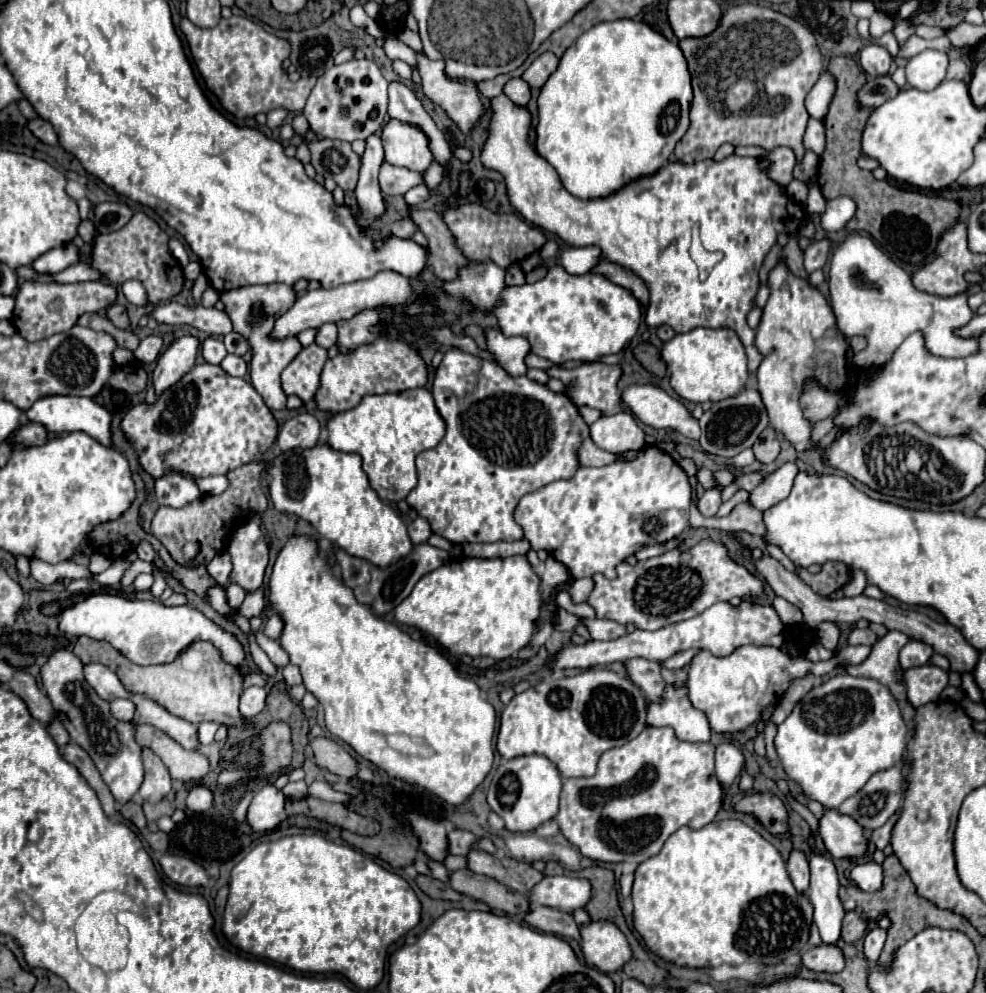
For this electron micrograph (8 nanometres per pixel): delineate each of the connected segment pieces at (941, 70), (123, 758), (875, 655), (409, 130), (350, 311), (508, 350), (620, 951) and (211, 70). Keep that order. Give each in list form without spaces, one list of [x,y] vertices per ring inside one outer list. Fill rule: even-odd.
[[[922,50],[906,64],[906,80],[912,88],[934,90],[944,78],[948,56],[940,50]]]
[[[58,650],[42,666],[42,684],[56,710],[56,716],[68,730],[70,738],[88,752],[102,780],[108,784],[114,800],[118,804],[126,804],[138,792],[144,780],[144,766],[140,756],[142,748],[136,742],[136,724],[120,722],[112,716],[110,702],[100,698],[84,680],[82,666],[84,664],[78,656],[68,650]]]
[[[890,630],[882,640],[878,640],[872,646],[868,660],[864,660],[858,666],[846,666],[846,672],[850,676],[874,678],[880,684],[888,684],[890,692],[898,698],[898,702],[902,706],[902,716],[908,722],[910,736],[912,736],[914,734],[914,708],[906,700],[906,686],[902,680],[902,672],[898,670],[900,668],[898,666],[898,652],[906,642],[908,642],[906,634],[902,634],[898,630]]]
[[[390,120],[382,130],[384,160],[394,166],[404,166],[414,172],[426,172],[432,164],[432,152],[428,150],[428,138],[422,130],[406,126],[398,120]]]
[[[384,270],[384,272],[376,272],[376,276],[368,278],[368,280],[356,280],[352,284],[342,284],[336,288],[320,288],[320,290],[308,290],[304,296],[300,296],[294,306],[282,314],[276,320],[274,338],[286,338],[286,336],[298,336],[302,330],[306,328],[318,328],[326,322],[340,322],[340,320],[350,320],[352,316],[356,316],[356,312],[368,310],[368,308],[378,308],[378,310],[392,310],[396,306],[402,306],[410,296],[414,294],[414,286],[412,280],[408,280],[406,276],[400,276],[398,272],[392,270]]]
[[[488,328],[486,330],[486,344],[488,350],[496,356],[498,364],[510,374],[510,376],[522,376],[526,374],[524,356],[530,352],[530,344],[522,336],[506,338],[500,330]]]
[[[590,922],[586,926],[580,926],[580,932],[586,962],[596,966],[604,974],[622,970],[622,966],[632,958],[630,944],[616,924]]]
[[[240,16],[222,18],[216,28],[196,28],[188,18],[182,18],[180,30],[188,40],[190,54],[204,84],[228,114],[236,118],[252,118],[258,112],[266,114],[274,108],[302,112],[317,78],[308,75],[296,82],[288,78],[282,70],[282,63],[291,52],[286,38],[278,38],[266,32],[260,24],[252,24],[252,20]]]

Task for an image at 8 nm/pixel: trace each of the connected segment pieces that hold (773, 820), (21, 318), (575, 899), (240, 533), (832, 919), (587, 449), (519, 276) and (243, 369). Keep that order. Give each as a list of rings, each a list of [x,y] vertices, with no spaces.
[[[756,792],[736,802],[736,810],[754,814],[770,834],[784,834],[788,830],[788,812],[784,802],[770,792]]]
[[[24,282],[16,292],[16,308],[12,322],[20,336],[28,342],[38,342],[50,338],[56,332],[70,330],[76,320],[86,312],[102,312],[116,300],[116,288],[104,282],[76,282],[76,284],[56,284],[56,282]]]
[[[546,876],[540,884],[534,886],[530,902],[562,912],[574,912],[578,908],[584,908],[590,898],[592,884],[588,884],[588,880],[570,876]]]
[[[250,518],[236,530],[228,554],[232,558],[230,582],[242,586],[246,594],[256,592],[262,586],[268,566],[268,544],[256,518]]]
[[[816,852],[810,856],[810,888],[808,898],[814,906],[814,922],[826,944],[840,940],[844,908],[838,898],[838,874],[834,862]]]
[[[590,438],[584,440],[584,444],[580,444],[576,454],[578,454],[580,466],[606,466],[616,458],[616,454],[610,454],[610,452],[598,448]]]
[[[512,264],[506,268],[506,284],[524,284],[524,282],[526,282],[526,278],[518,264]]]
[[[228,354],[222,362],[220,362],[220,368],[224,370],[224,372],[228,372],[230,376],[246,376],[248,374],[248,366],[246,366],[246,362],[240,358],[240,356],[236,356],[236,354]]]

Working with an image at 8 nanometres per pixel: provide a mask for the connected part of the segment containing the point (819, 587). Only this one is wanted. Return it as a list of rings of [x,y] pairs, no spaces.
[[[826,562],[818,574],[810,574],[808,570],[800,568],[798,576],[806,580],[806,584],[820,596],[828,596],[836,590],[840,590],[848,582],[848,568],[840,562]]]

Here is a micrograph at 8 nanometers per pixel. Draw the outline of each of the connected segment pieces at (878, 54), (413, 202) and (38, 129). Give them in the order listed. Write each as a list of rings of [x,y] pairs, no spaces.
[[[868,44],[860,52],[860,66],[870,76],[884,76],[884,74],[888,74],[890,64],[892,64],[892,56],[888,54],[886,48],[882,48],[878,44]]]
[[[418,184],[418,186],[414,186],[412,190],[408,190],[408,192],[404,194],[404,200],[406,200],[406,204],[410,204],[410,206],[418,206],[418,204],[426,202],[428,198],[430,198],[430,190],[428,190],[424,184]]]
[[[32,118],[32,120],[28,120],[28,128],[30,128],[30,132],[32,132],[38,140],[42,140],[44,144],[58,144],[58,136],[56,136],[54,128],[52,128],[46,120],[42,120],[42,118]]]

